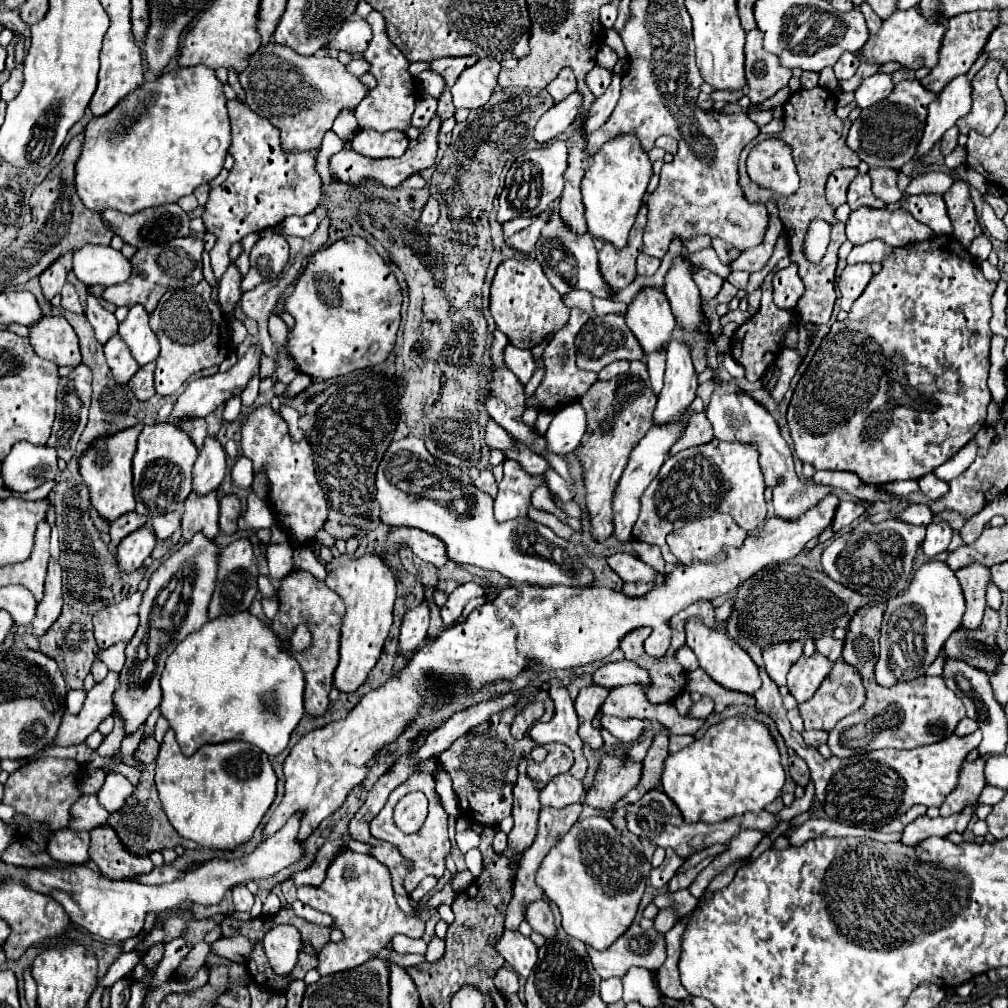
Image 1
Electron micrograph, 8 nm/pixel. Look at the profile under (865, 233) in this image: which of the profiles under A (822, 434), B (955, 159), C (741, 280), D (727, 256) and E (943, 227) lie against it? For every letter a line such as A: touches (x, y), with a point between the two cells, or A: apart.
A: touches (914, 242)
B: apart
C: apart
D: apart
E: touches (918, 220)

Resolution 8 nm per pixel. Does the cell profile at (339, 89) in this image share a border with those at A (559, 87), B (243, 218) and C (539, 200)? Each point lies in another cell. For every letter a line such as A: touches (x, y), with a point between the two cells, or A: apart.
A: apart
B: touches (278, 131)
C: apart

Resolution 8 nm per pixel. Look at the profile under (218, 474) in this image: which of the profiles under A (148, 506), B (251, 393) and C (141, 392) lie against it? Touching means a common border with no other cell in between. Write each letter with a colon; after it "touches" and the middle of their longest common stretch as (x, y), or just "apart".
A: touches (192, 470)
B: apart
C: apart

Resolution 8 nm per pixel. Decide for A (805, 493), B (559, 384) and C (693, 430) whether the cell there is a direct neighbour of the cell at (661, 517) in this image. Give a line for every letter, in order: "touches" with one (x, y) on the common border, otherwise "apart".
A: touches (757, 450)
B: apart
C: touches (691, 446)

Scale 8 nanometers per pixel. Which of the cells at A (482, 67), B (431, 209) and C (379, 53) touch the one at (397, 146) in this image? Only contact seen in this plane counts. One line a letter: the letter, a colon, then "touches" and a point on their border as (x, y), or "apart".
A: apart
B: apart
C: touches (382, 132)

